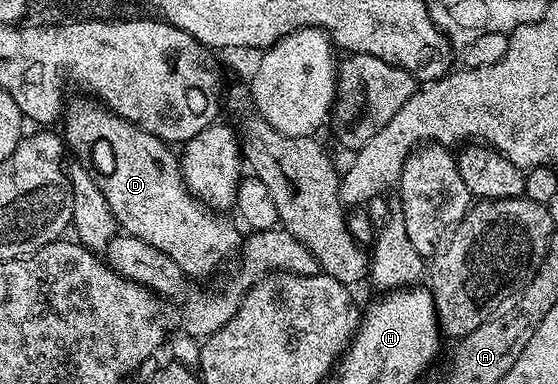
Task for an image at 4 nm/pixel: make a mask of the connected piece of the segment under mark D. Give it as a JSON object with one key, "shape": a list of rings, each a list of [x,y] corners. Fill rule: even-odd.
{"shape":[[[80,95],[84,97],[76,97],[72,102],[67,102],[66,108],[62,113],[62,122],[64,121],[64,129],[62,128],[62,137],[66,142],[67,148],[76,152],[75,160],[80,163],[86,163],[93,177],[96,179],[96,186],[102,191],[102,195],[106,199],[106,203],[110,207],[110,211],[114,215],[117,226],[127,236],[137,237],[142,239],[142,243],[150,243],[150,247],[158,247],[158,251],[162,251],[162,255],[170,255],[170,259],[174,259],[174,263],[178,263],[178,267],[184,273],[185,278],[192,279],[192,277],[208,277],[216,268],[219,267],[223,261],[228,261],[232,256],[234,258],[241,252],[242,234],[236,230],[237,222],[235,220],[227,221],[225,214],[220,211],[213,211],[208,206],[202,204],[195,195],[188,192],[188,184],[184,182],[184,172],[180,170],[180,158],[174,152],[171,153],[169,142],[159,141],[154,135],[150,135],[146,131],[142,131],[136,125],[131,125],[126,119],[122,119],[117,113],[112,112],[107,105],[101,103],[99,100],[93,99],[88,95]]]}

